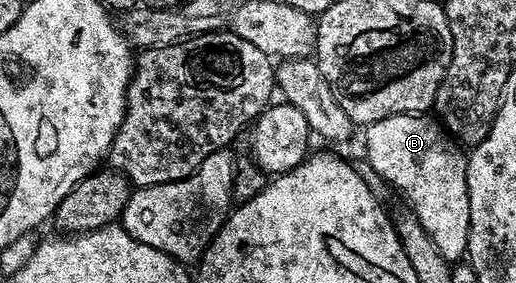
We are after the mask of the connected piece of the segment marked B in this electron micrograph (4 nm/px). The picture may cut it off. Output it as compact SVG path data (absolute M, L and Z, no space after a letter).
M396 114L368 123L364 127L364 157L384 183L392 189L394 186L409 201L406 202L408 209L413 211L441 255L450 264L457 264L469 249L471 208L467 196L467 154L430 118L420 114Z

